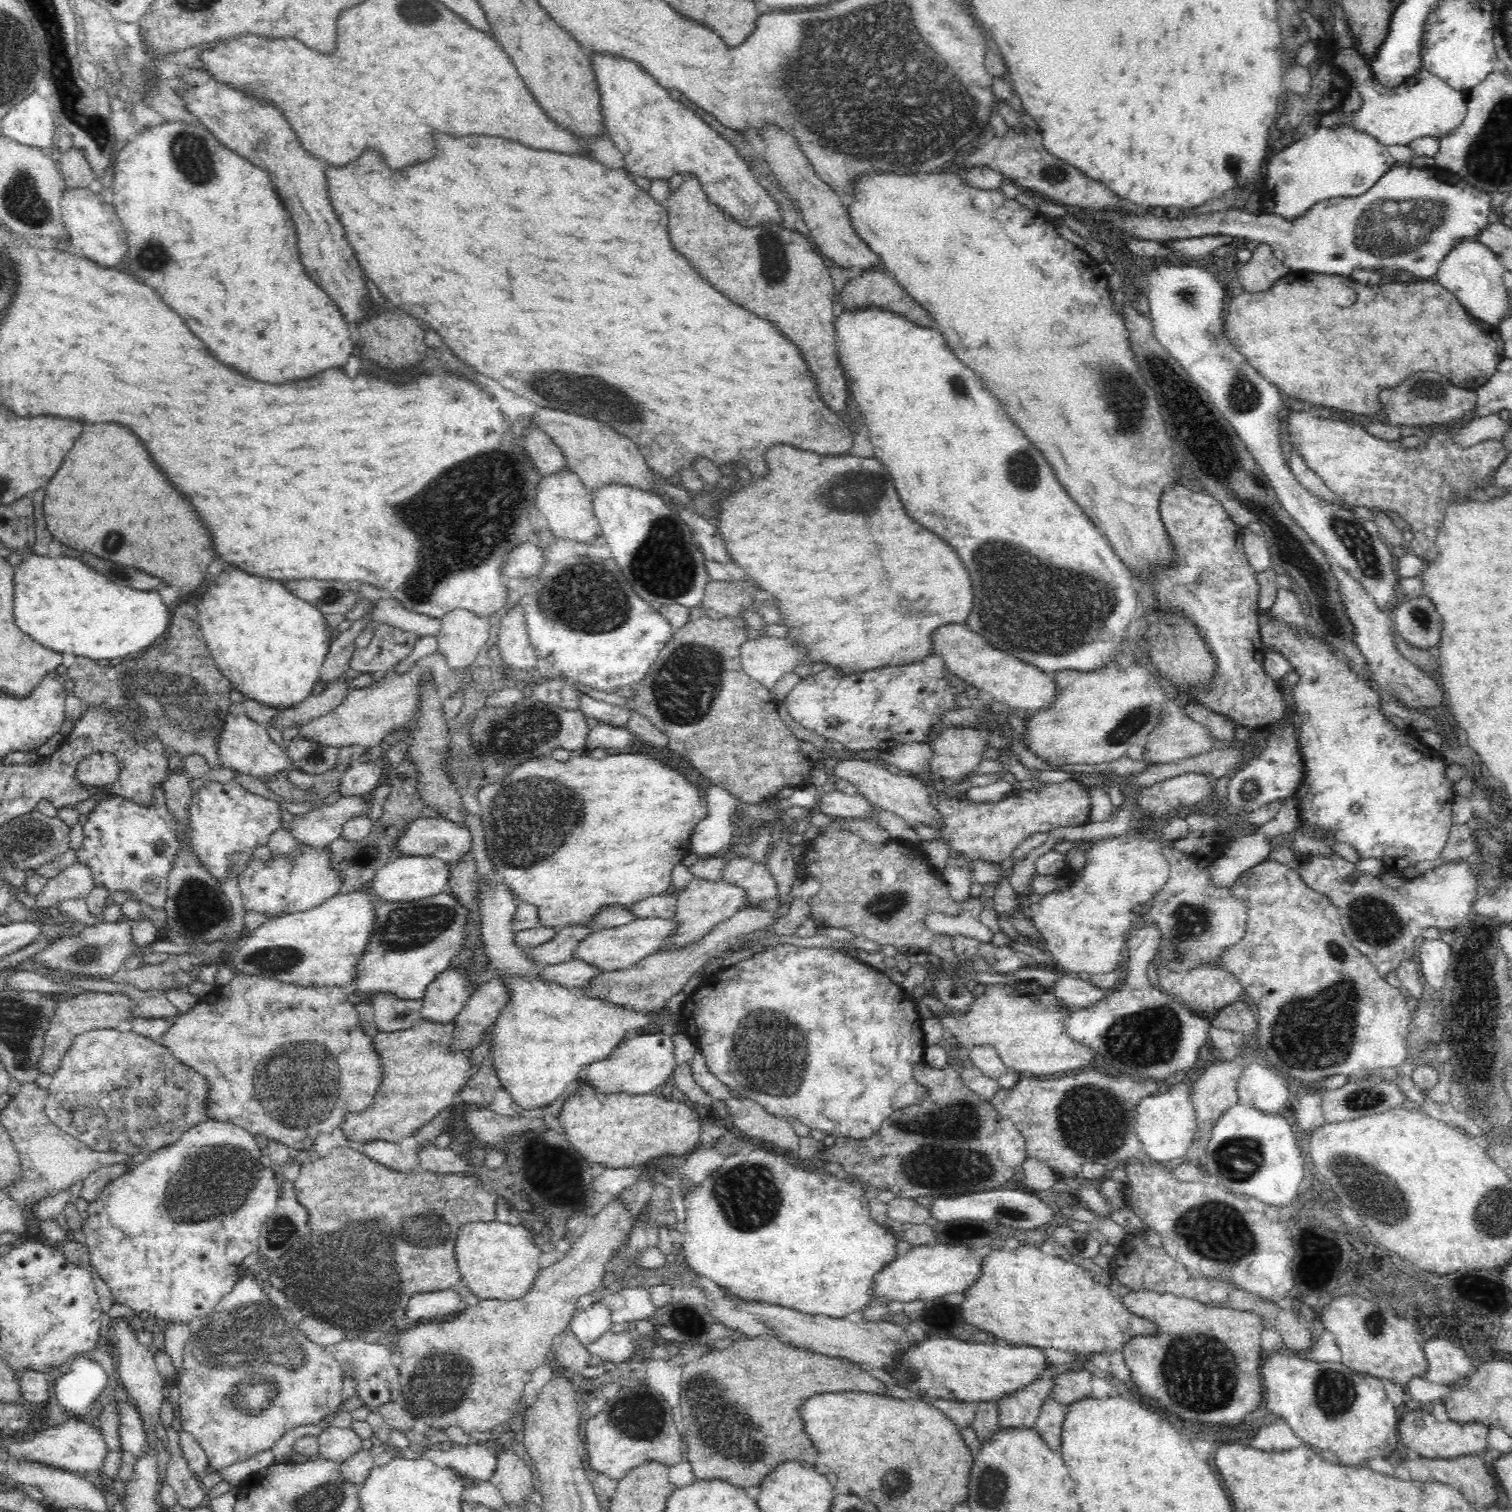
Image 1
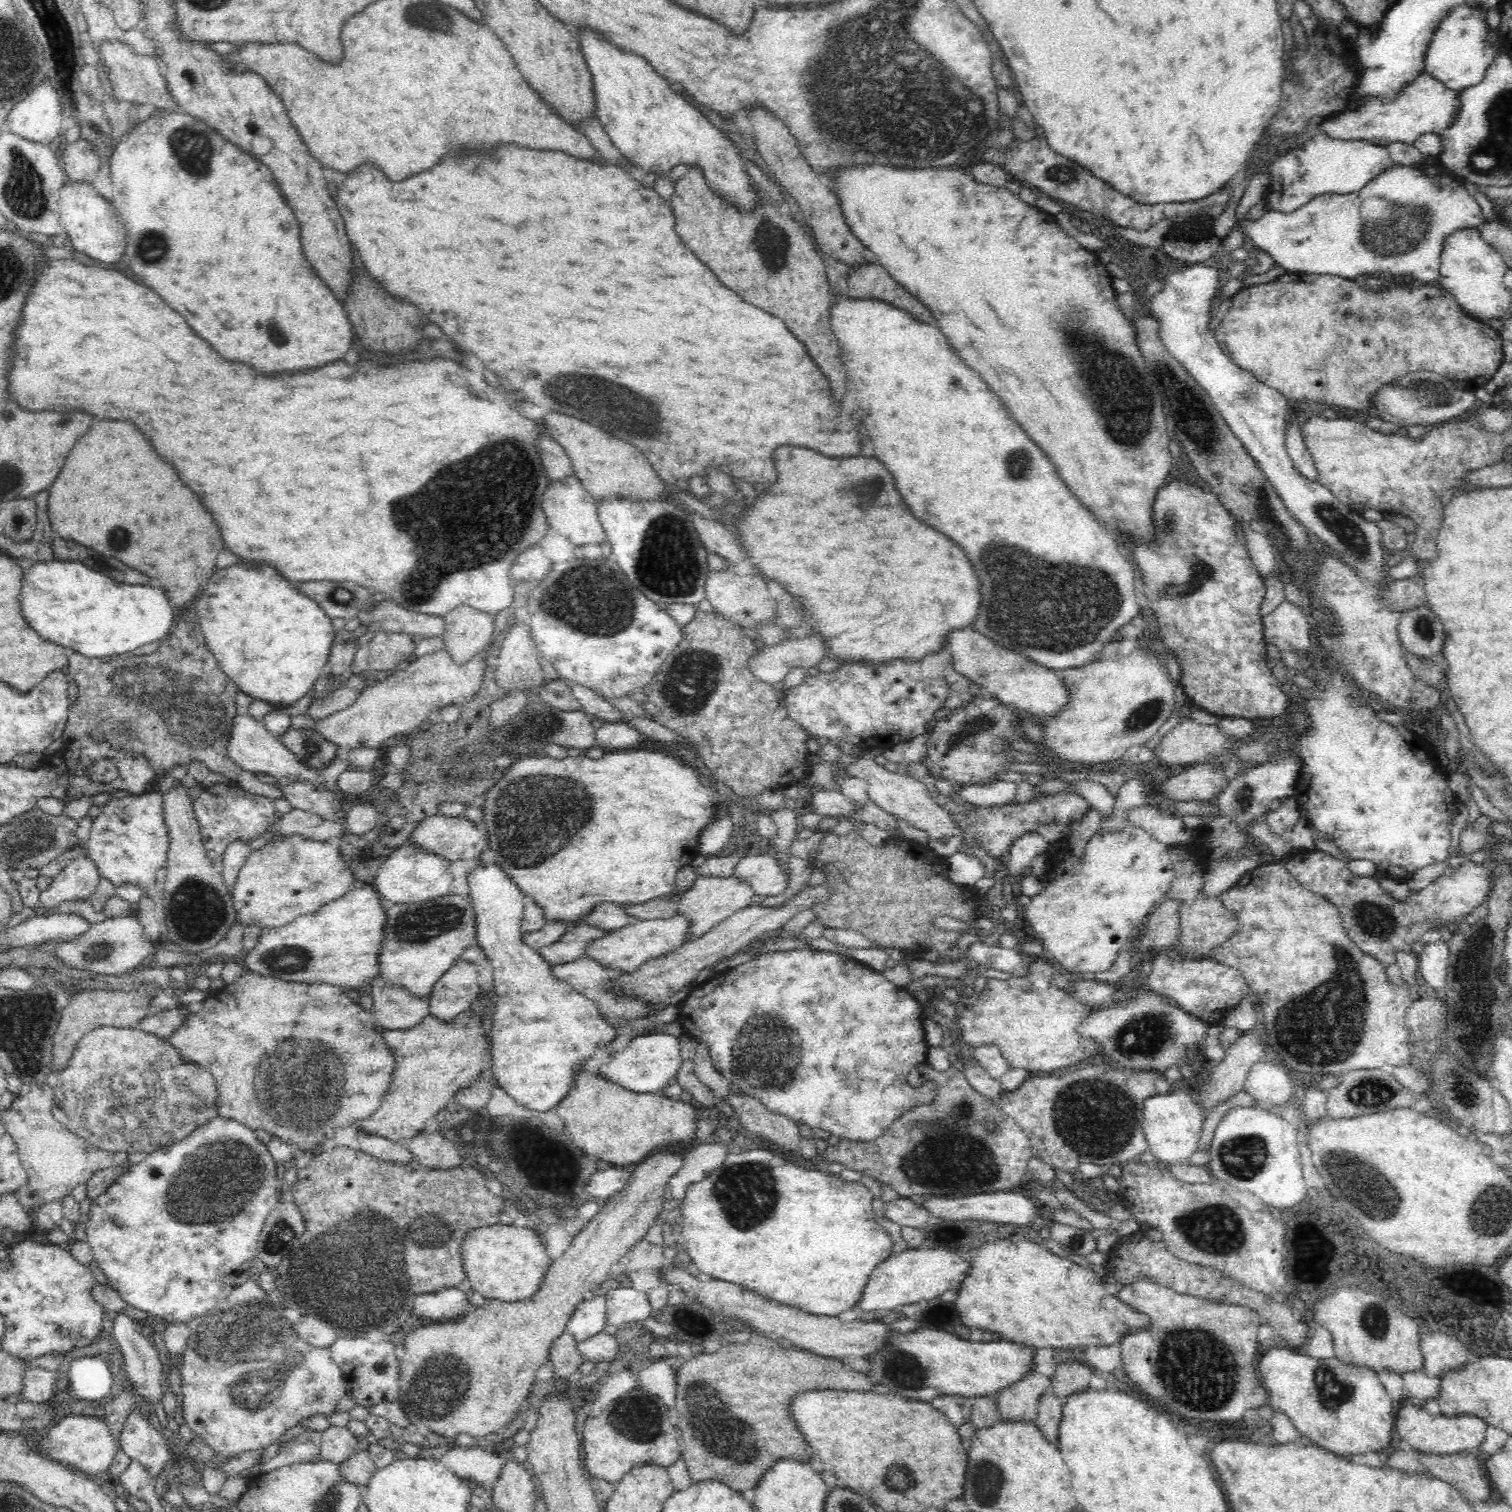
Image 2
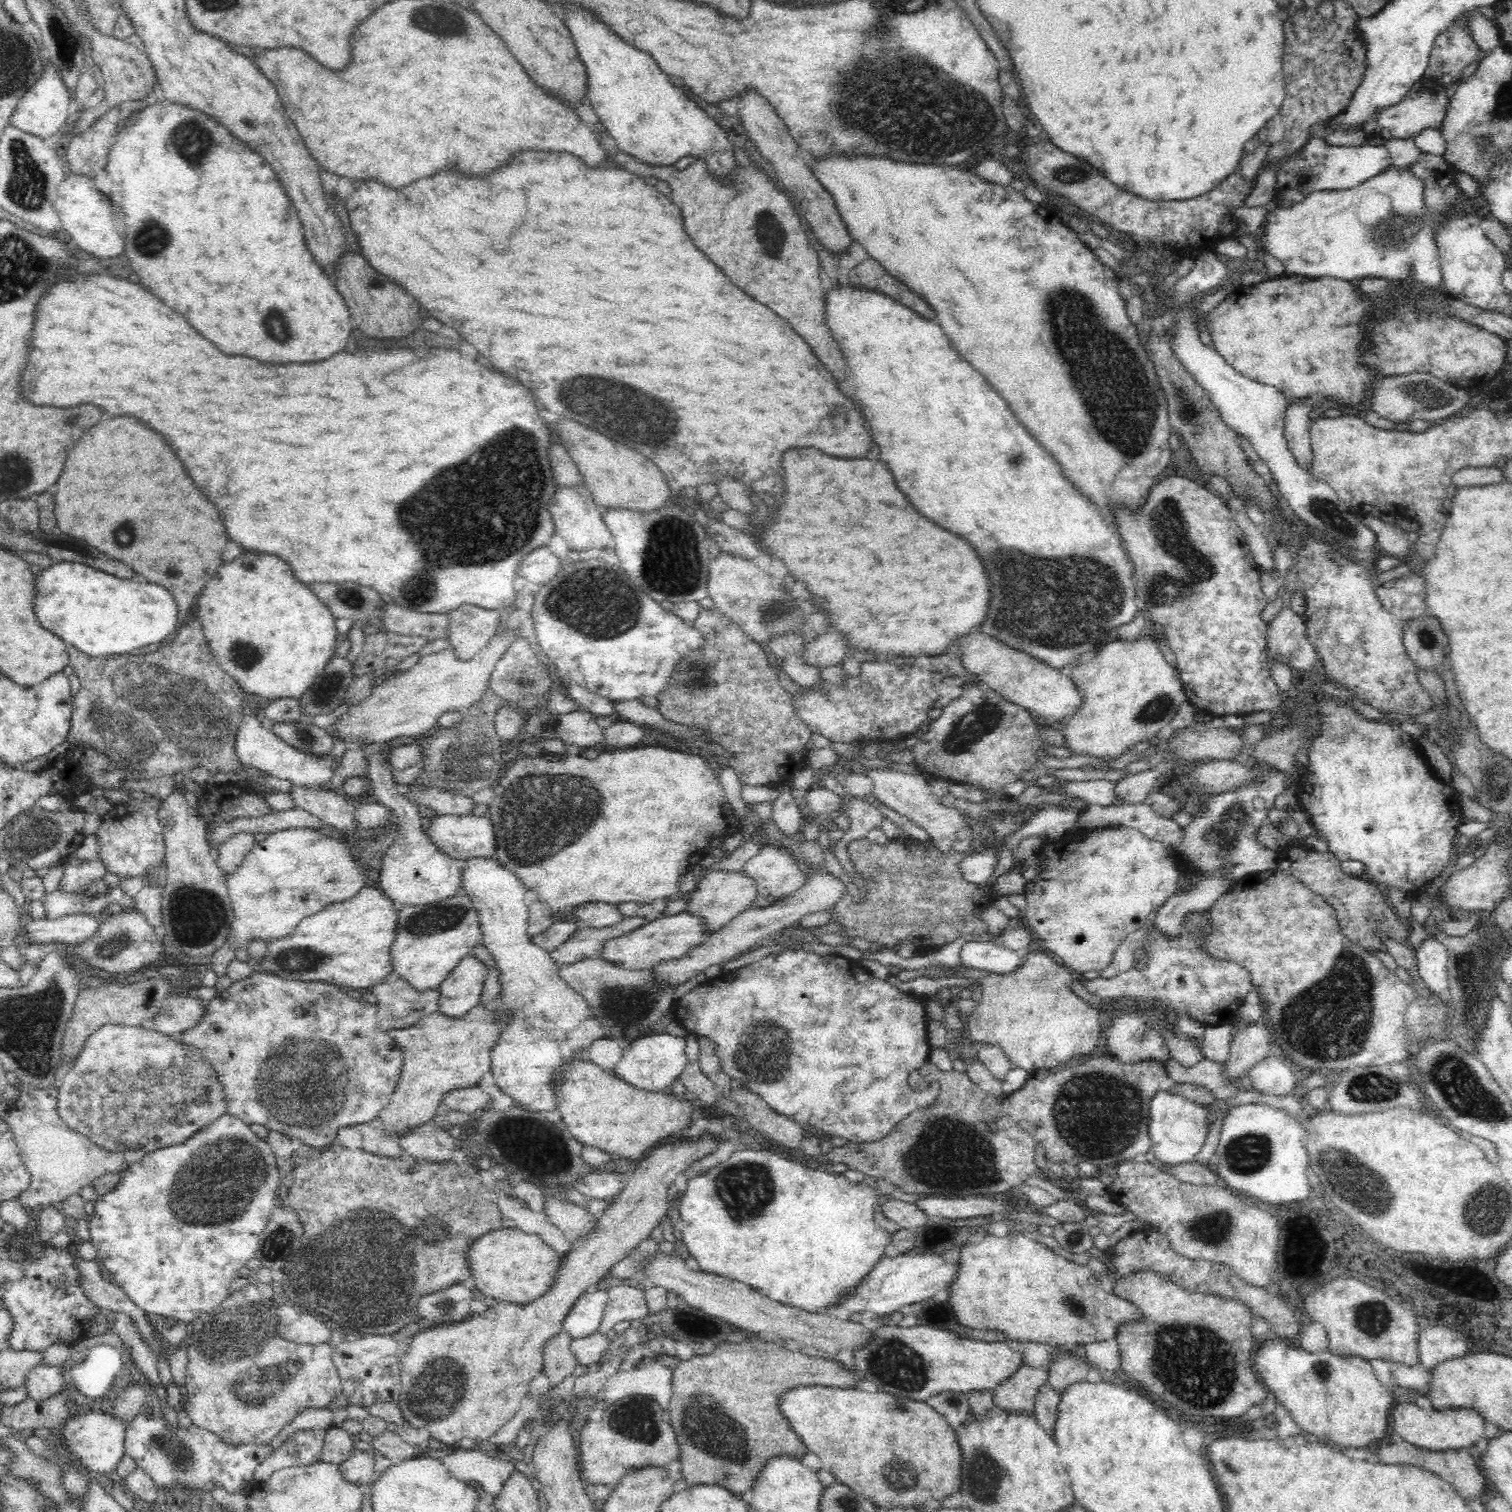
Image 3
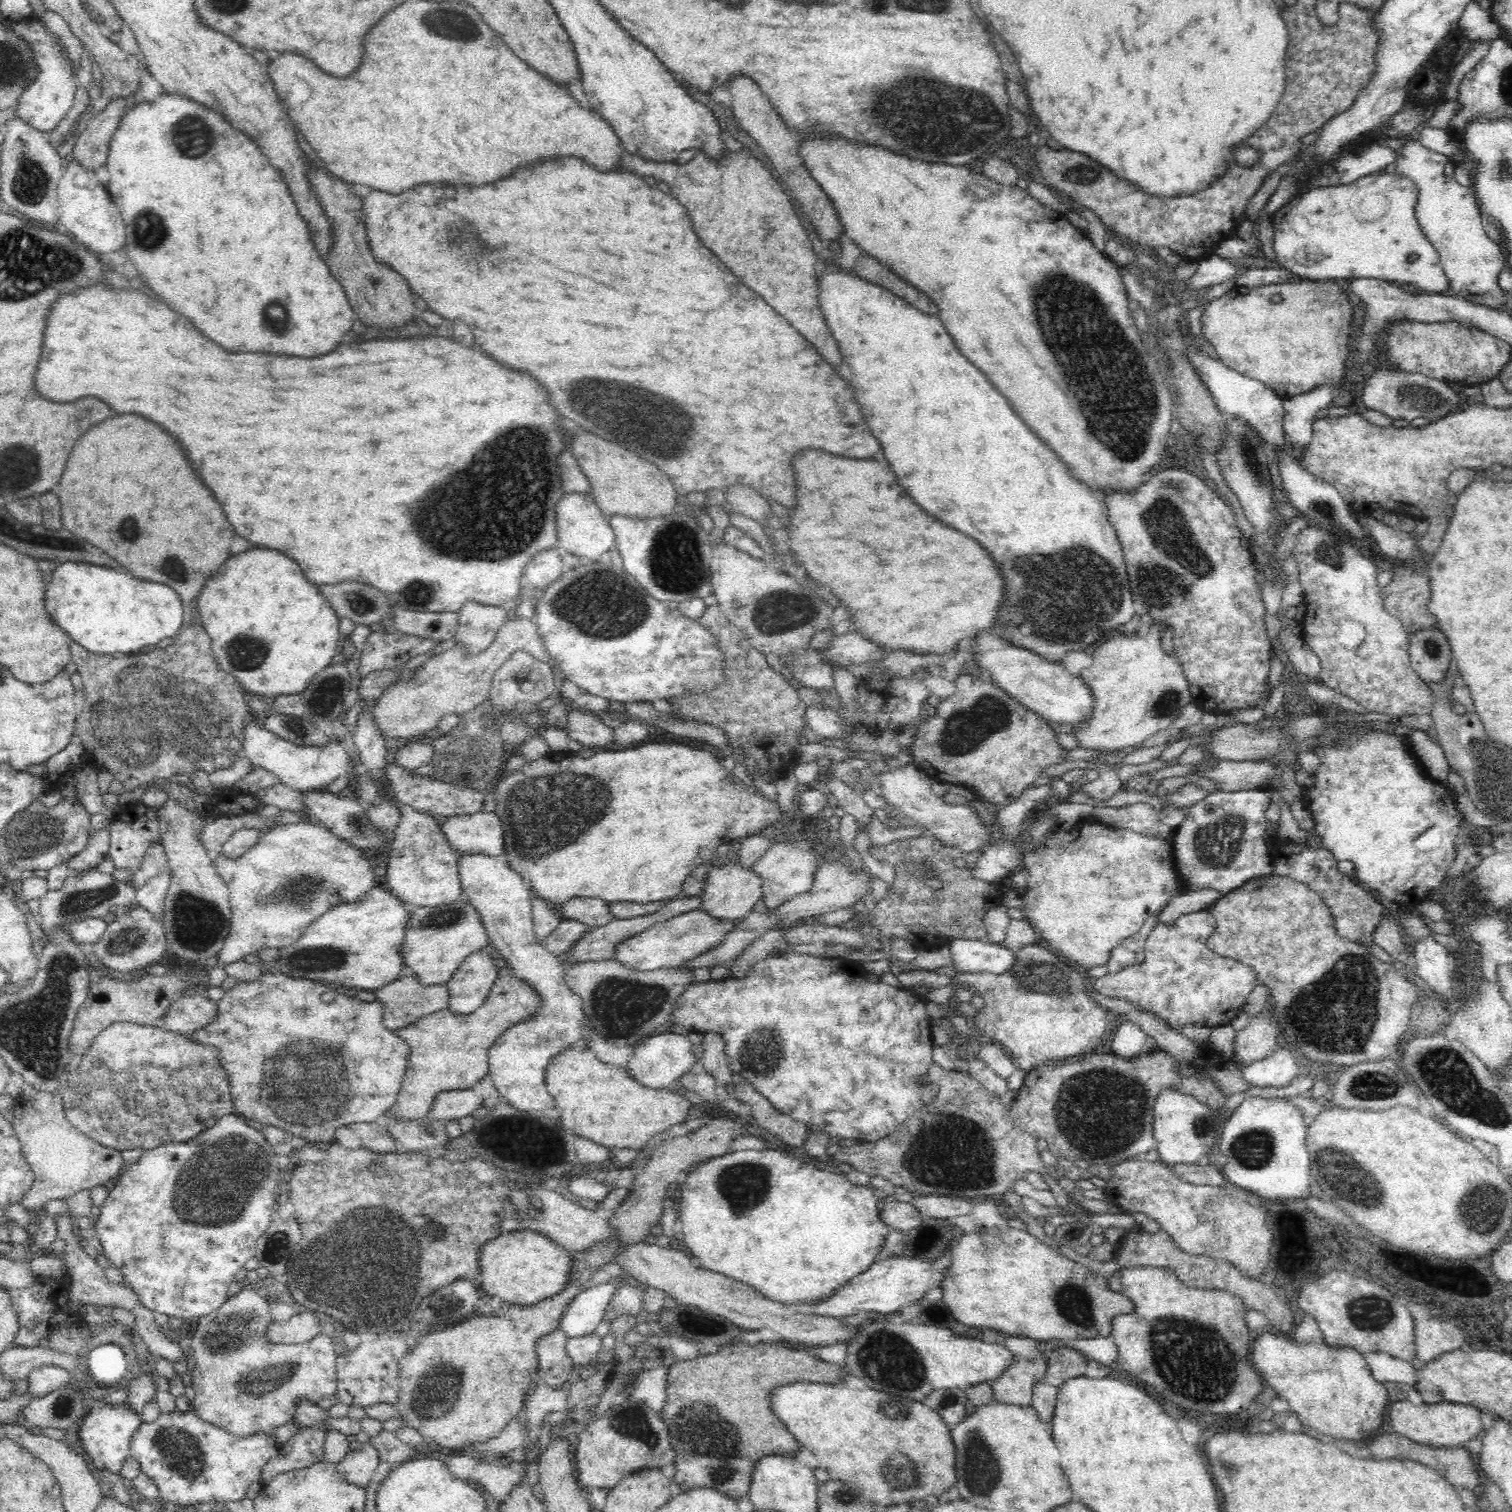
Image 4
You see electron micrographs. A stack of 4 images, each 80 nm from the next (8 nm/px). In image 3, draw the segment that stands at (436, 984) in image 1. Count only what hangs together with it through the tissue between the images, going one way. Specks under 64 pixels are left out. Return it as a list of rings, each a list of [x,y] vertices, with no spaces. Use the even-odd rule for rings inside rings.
[[[470,954],[465,956],[438,988],[441,993],[438,1011],[458,1018],[480,1004],[488,967]]]

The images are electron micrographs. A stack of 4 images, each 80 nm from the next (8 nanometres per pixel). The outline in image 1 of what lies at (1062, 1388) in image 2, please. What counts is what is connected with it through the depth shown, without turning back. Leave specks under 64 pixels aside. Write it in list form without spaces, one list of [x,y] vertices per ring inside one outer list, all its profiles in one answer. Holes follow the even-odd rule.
[[[1088,1370],[1056,1374],[1054,1377],[1055,1385],[1051,1390],[1051,1398],[1062,1405],[1065,1410],[1072,1402],[1090,1398],[1093,1391],[1091,1385],[1092,1377]]]

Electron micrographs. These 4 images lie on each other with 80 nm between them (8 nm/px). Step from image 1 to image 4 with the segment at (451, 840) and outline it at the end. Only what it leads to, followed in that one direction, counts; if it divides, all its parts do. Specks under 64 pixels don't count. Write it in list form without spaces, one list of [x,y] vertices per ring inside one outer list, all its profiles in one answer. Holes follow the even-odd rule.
[[[495,812],[446,817],[441,819],[440,829],[458,856],[484,854],[498,857],[506,853],[504,825]]]

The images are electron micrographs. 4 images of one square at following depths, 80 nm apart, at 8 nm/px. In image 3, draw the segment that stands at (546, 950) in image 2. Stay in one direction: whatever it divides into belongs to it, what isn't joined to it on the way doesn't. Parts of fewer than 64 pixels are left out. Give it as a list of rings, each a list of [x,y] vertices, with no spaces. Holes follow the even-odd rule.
[[[624,917],[624,920],[606,926],[606,928],[582,928],[574,935],[570,936],[558,950],[550,952],[550,957],[559,966],[574,964],[586,958],[600,957],[604,944],[612,938],[618,938],[624,934],[629,934],[651,920],[642,917]]]

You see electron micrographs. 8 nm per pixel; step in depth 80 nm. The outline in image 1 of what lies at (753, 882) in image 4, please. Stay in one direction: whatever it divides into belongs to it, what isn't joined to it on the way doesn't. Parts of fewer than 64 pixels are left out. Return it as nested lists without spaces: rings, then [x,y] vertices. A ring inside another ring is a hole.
[[[694,877],[690,884],[684,890],[680,890],[677,895],[677,912],[675,918],[679,922],[679,926],[675,935],[668,940],[668,944],[664,948],[660,948],[660,951],[665,951],[670,947],[678,948],[706,937],[706,934],[710,934],[716,926],[744,908],[746,902],[746,892],[734,884],[729,884],[724,880],[710,882],[702,878]]]

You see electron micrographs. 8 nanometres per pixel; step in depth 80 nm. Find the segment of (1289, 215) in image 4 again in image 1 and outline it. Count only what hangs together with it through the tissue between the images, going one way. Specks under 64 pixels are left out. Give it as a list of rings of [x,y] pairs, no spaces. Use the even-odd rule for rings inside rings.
[[[1399,164],[1395,168],[1388,170],[1386,174],[1382,175],[1364,194],[1357,197],[1334,197],[1325,201],[1315,202],[1302,216],[1298,218],[1286,219],[1278,214],[1268,214],[1261,212],[1259,215],[1250,214],[1244,209],[1228,209],[1227,211],[1215,211],[1212,213],[1192,215],[1191,217],[1175,217],[1170,213],[1157,216],[1154,211],[1146,211],[1143,209],[1137,209],[1130,212],[1130,214],[1119,214],[1119,212],[1106,212],[1106,217],[1109,221],[1113,221],[1114,226],[1117,227],[1120,233],[1136,237],[1137,239],[1155,240],[1161,243],[1172,239],[1192,238],[1204,236],[1207,234],[1219,234],[1228,235],[1234,237],[1248,238],[1249,241],[1256,242],[1256,244],[1267,244],[1274,253],[1274,256],[1282,262],[1284,266],[1290,268],[1292,271],[1310,271],[1316,274],[1338,274],[1343,277],[1350,277],[1350,274],[1354,270],[1372,270],[1372,268],[1400,268],[1404,272],[1410,272],[1410,274],[1416,274],[1420,280],[1433,280],[1435,274],[1440,268],[1440,264],[1444,257],[1453,249],[1453,246],[1464,237],[1476,237],[1479,232],[1484,230],[1484,227],[1488,224],[1488,213],[1492,208],[1495,213],[1499,213],[1500,207],[1492,203],[1492,197],[1488,193],[1482,193],[1478,191],[1478,188],[1468,184],[1466,181],[1450,179],[1450,181],[1444,181],[1443,176],[1439,176],[1438,170],[1422,170],[1422,168],[1415,168],[1409,164]]]

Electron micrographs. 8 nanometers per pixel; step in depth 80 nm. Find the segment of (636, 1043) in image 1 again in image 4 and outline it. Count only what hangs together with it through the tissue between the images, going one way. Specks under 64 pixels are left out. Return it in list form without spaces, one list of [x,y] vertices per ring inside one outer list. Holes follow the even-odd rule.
[[[668,1032],[652,1035],[643,1043],[639,1043],[632,1060],[626,1064],[626,1067],[630,1077],[644,1086],[653,1089],[674,1088],[677,1087],[679,1078],[692,1070],[697,1059],[694,1055],[694,1043],[690,1041],[688,1035]]]

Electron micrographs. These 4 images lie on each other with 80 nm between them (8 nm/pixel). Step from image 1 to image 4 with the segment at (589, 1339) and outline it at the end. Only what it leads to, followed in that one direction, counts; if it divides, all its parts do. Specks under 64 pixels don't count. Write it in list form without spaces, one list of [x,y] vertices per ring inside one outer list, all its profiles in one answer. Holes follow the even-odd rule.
[[[614,1280],[584,1289],[566,1307],[559,1330],[569,1338],[592,1335],[606,1315],[610,1300],[618,1288]]]

